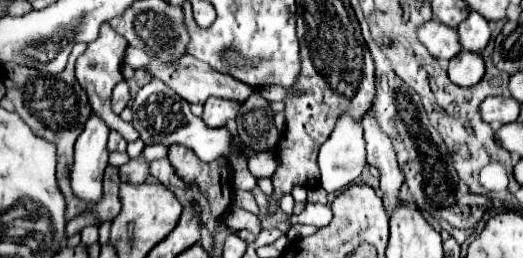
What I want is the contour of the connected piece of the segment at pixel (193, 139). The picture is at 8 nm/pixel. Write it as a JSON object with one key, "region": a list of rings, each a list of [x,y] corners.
{"region":[[[151,79],[139,93],[137,97],[131,101],[131,109],[133,109],[133,125],[135,129],[141,133],[141,139],[145,141],[145,145],[155,145],[161,143],[165,147],[173,145],[173,143],[181,143],[189,149],[193,149],[197,153],[197,157],[201,161],[217,161],[217,159],[227,159],[231,163],[231,179],[233,185],[237,189],[245,189],[251,191],[257,181],[255,177],[249,173],[247,169],[247,161],[249,157],[253,157],[255,153],[259,153],[257,149],[249,149],[245,145],[235,145],[233,135],[229,133],[227,127],[207,127],[203,123],[203,119],[195,117],[189,109],[189,103],[183,101],[183,97],[179,97],[173,89],[169,89],[163,81],[159,79]]]}

